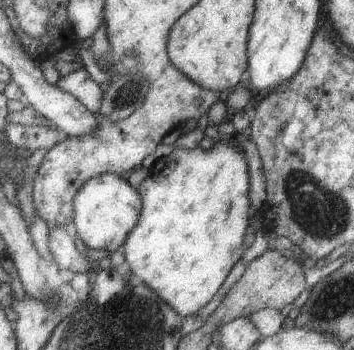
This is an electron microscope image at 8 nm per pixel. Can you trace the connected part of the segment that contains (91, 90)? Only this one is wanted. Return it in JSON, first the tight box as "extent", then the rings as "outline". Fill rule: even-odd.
{"extent":[56,66,104,116],"outline":[[[84,66],[67,76],[60,77],[56,85],[66,93],[72,94],[89,112],[97,116],[103,102],[104,91],[87,73]]]}

